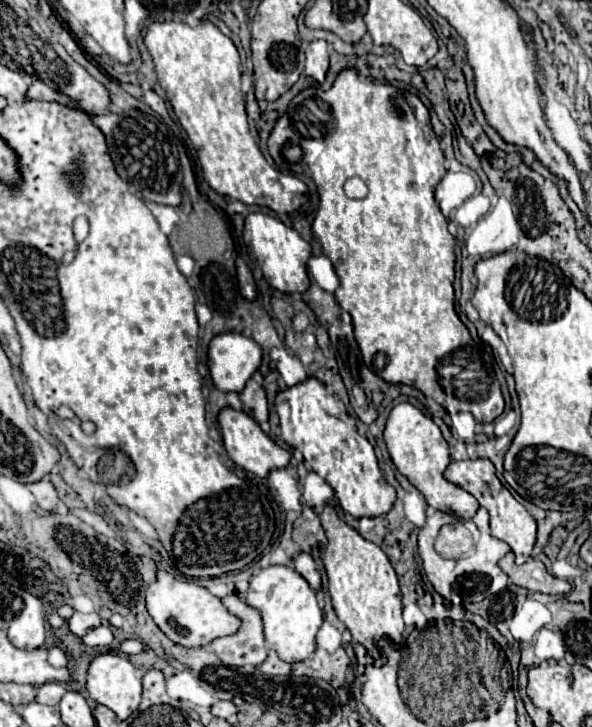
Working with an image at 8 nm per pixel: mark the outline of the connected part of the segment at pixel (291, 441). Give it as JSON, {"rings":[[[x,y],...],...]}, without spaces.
{"rings":[[[309,377],[307,381],[281,391],[275,397],[275,409],[280,419],[281,440],[303,453],[305,463],[321,475],[335,491],[341,509],[353,517],[385,515],[395,501],[395,489],[383,477],[373,445],[359,435],[349,423],[347,409],[341,399],[327,393],[327,387]]]}

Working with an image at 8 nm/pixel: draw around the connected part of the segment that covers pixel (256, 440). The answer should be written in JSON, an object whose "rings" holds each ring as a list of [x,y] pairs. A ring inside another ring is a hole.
{"rings":[[[225,407],[219,413],[219,427],[221,427],[221,435],[223,435],[223,443],[227,449],[227,455],[235,461],[235,465],[239,465],[241,469],[255,473],[259,477],[267,477],[273,469],[283,469],[289,465],[291,455],[281,449],[273,439],[269,439],[259,423],[255,419],[251,419],[249,415],[245,415],[243,411],[235,411],[231,407]]]}

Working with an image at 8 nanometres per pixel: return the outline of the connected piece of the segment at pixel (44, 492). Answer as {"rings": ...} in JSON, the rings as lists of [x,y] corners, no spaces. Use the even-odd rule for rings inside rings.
{"rings":[[[37,481],[33,485],[29,485],[31,493],[35,495],[37,499],[37,505],[45,511],[55,511],[57,505],[59,505],[59,497],[57,497],[57,489],[53,487],[51,481]]]}

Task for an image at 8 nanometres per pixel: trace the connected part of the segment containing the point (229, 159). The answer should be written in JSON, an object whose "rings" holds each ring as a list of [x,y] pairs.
{"rings":[[[165,21],[165,22],[153,22],[149,27],[147,27],[147,33],[145,33],[145,45],[155,61],[155,73],[157,73],[157,79],[159,79],[159,85],[163,87],[163,91],[167,93],[167,99],[179,119],[179,123],[183,125],[188,139],[193,147],[197,149],[199,153],[199,161],[201,161],[201,167],[203,167],[203,175],[207,179],[207,183],[219,193],[219,195],[227,195],[231,199],[237,199],[241,203],[247,203],[247,205],[261,205],[261,207],[269,207],[273,209],[276,213],[292,213],[295,209],[299,209],[303,205],[303,199],[307,195],[308,188],[304,182],[298,179],[292,174],[285,174],[281,178],[281,171],[278,170],[275,166],[270,165],[265,161],[261,149],[257,147],[251,131],[249,131],[249,123],[247,123],[247,115],[245,115],[245,97],[243,97],[243,91],[241,91],[241,69],[239,69],[239,53],[237,53],[237,47],[233,45],[233,41],[229,37],[225,37],[211,21],[201,21],[197,27],[189,27],[185,21]]]}

